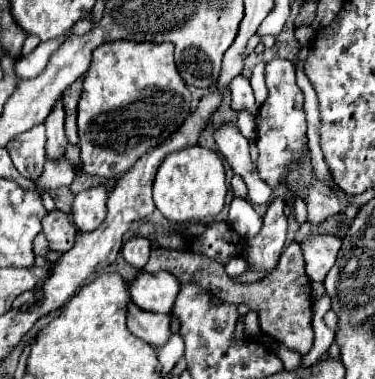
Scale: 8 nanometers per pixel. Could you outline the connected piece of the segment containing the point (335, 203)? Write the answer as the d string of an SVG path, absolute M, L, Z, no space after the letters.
M315 181L315 185L309 191L307 209L309 209L309 221L311 223L321 223L327 217L343 211L343 207L341 207L339 197L335 195L335 191L329 185L319 183L319 181Z

